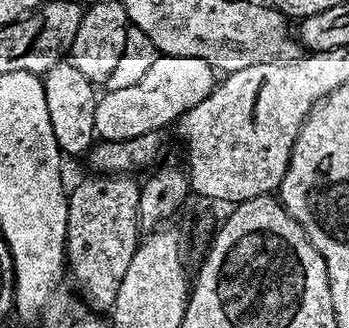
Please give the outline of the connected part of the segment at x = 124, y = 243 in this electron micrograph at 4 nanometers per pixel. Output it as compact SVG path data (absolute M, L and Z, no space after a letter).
M132 175L91 176L85 181L78 182L73 189L71 186L68 193L68 218L64 244L66 269L71 280L73 277L80 284L79 296L83 304L92 311L108 311L111 310L114 299L118 295L118 287L122 287L122 275L126 275L126 267L130 267L130 259L134 259L134 251L142 237L138 215L141 182Z

